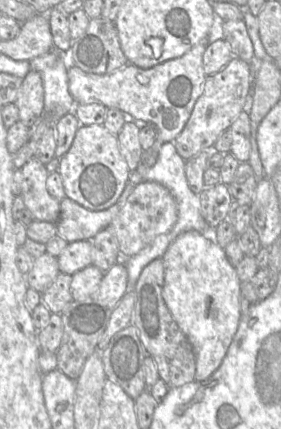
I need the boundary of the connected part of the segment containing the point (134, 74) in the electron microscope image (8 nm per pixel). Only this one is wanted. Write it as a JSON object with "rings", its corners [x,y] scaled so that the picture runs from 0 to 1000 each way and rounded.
{"rings":[[[715,96],[655,128],[594,140],[527,161],[448,149],[391,172],[345,175],[292,166],[270,154],[242,159],[246,214],[270,242],[349,238],[377,252],[413,252],[448,268],[452,280],[505,280],[562,298],[548,336],[505,357],[488,394],[470,401],[502,415],[552,385],[580,333],[616,331],[662,291],[698,233],[719,217],[737,175],[722,163],[722,124],[740,96]]]}

